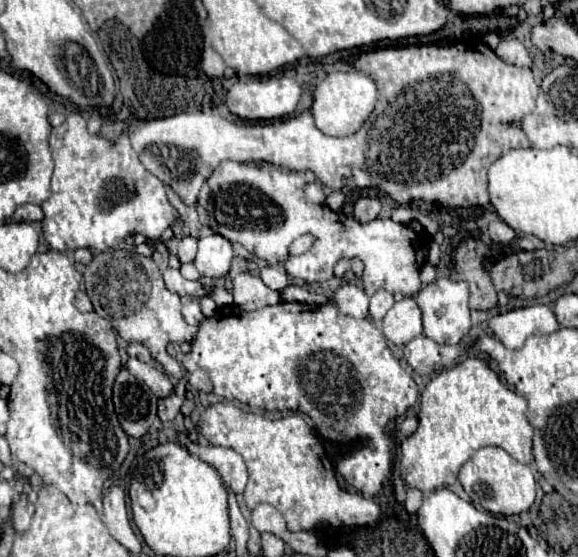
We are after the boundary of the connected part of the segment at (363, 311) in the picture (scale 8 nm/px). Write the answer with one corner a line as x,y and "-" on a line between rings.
342,284
334,292
334,300
338,304
338,310
342,314
354,316
354,318
366,318
368,316
368,296
362,288
354,284

